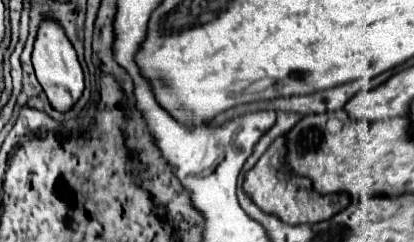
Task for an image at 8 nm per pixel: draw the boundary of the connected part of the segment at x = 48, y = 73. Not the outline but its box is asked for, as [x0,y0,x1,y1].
[32,22,84,114]

